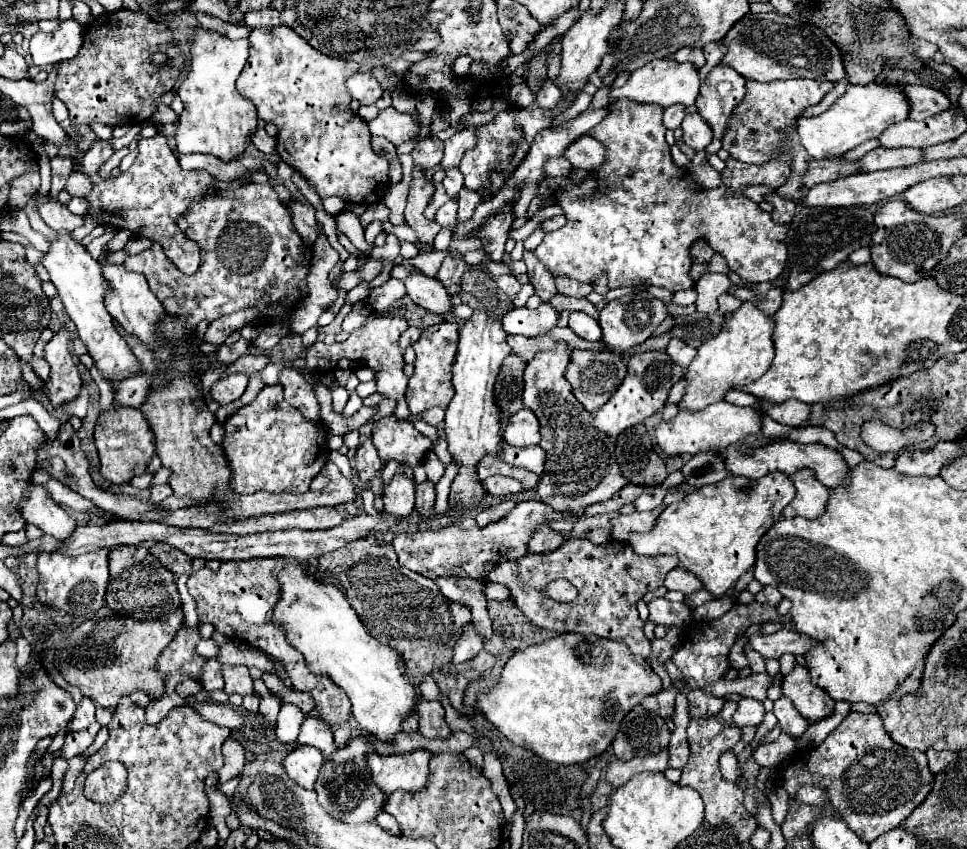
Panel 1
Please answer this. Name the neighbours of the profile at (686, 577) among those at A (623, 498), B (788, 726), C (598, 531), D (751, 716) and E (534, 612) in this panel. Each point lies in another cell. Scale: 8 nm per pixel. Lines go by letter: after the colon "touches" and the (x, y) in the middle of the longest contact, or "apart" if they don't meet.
A: apart
B: apart
C: apart
D: apart
E: touches (669, 572)

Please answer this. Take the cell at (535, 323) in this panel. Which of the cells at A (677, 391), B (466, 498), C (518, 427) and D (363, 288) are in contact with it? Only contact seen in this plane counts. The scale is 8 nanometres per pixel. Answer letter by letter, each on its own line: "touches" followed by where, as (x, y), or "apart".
A: apart
B: touches (502, 324)
C: apart
D: apart

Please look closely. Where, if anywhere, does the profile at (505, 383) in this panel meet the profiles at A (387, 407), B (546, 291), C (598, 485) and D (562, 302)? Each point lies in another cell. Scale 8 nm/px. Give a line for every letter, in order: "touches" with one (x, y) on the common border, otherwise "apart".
A: apart
B: apart
C: touches (523, 384)
D: apart

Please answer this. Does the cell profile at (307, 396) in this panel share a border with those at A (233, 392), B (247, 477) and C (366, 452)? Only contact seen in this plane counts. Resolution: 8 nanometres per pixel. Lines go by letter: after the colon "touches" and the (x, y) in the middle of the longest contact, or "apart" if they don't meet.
A: apart
B: touches (295, 407)
C: apart

